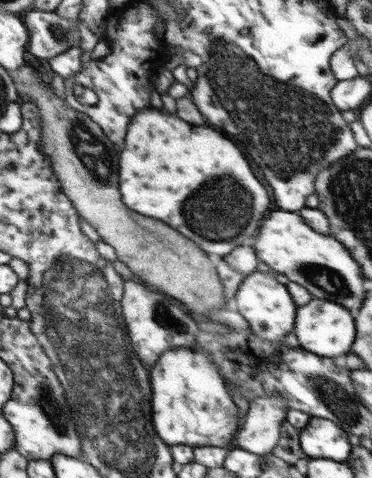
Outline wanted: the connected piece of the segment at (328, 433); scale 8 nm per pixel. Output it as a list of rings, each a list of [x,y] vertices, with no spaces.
[[[311,417],[308,424],[300,430],[300,446],[310,458],[329,458],[333,461],[345,462],[352,450],[347,434],[334,421]]]

